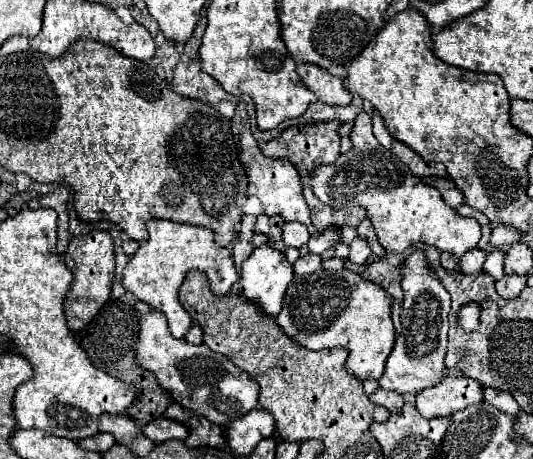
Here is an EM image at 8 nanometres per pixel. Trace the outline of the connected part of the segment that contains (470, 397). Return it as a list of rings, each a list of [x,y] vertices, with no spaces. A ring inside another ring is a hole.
[[[461,376],[461,378],[445,378],[441,384],[433,388],[425,388],[417,394],[415,408],[425,418],[437,416],[453,416],[453,412],[465,410],[469,404],[477,404],[483,400],[481,382]]]

